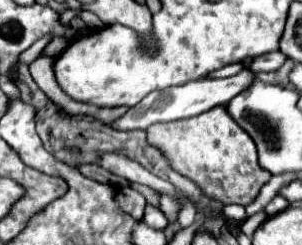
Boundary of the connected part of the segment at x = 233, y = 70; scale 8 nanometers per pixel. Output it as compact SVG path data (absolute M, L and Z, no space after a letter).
M235 63L231 65L227 65L219 70L211 72L207 78L225 78L225 77L230 77L233 76L237 73L239 73L241 70L245 68L243 63Z

